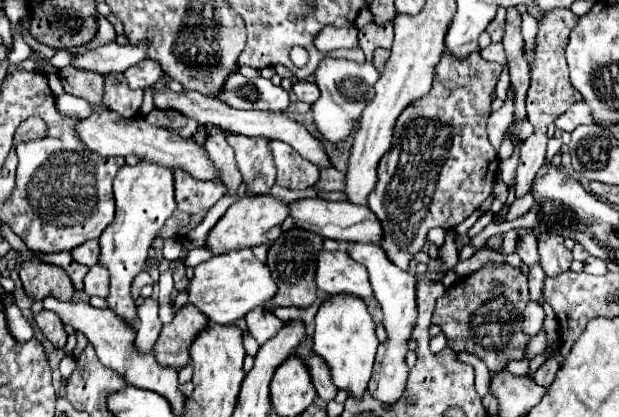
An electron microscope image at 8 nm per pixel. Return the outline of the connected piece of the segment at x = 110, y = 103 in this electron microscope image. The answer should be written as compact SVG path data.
M106 75L104 77L104 105L118 113L124 119L132 119L138 115L142 105L142 91L132 91L128 83L124 83L124 75Z

